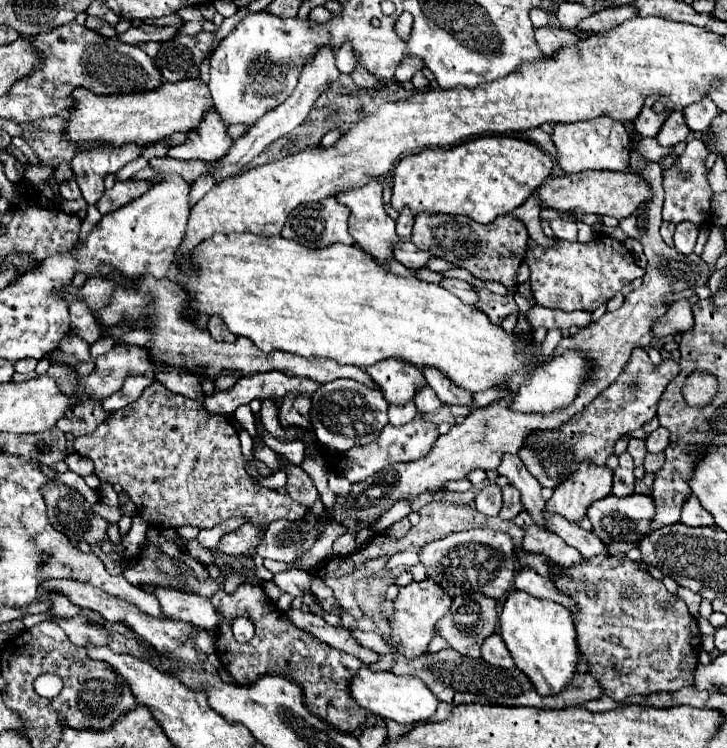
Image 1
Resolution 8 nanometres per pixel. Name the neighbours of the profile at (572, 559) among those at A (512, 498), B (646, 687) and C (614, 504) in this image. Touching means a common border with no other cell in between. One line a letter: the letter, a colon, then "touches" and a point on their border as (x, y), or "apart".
A: touches (517, 514)
B: touches (573, 566)
C: apart

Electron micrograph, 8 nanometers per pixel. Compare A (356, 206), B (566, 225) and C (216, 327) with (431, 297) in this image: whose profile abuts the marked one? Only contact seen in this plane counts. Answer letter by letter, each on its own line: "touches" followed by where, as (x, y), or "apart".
A: touches (367, 252)
B: apart
C: touches (225, 324)

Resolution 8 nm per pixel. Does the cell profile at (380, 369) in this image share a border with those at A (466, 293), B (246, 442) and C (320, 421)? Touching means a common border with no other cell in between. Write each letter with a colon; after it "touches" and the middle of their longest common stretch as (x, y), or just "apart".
A: apart
B: apart
C: touches (383, 394)

